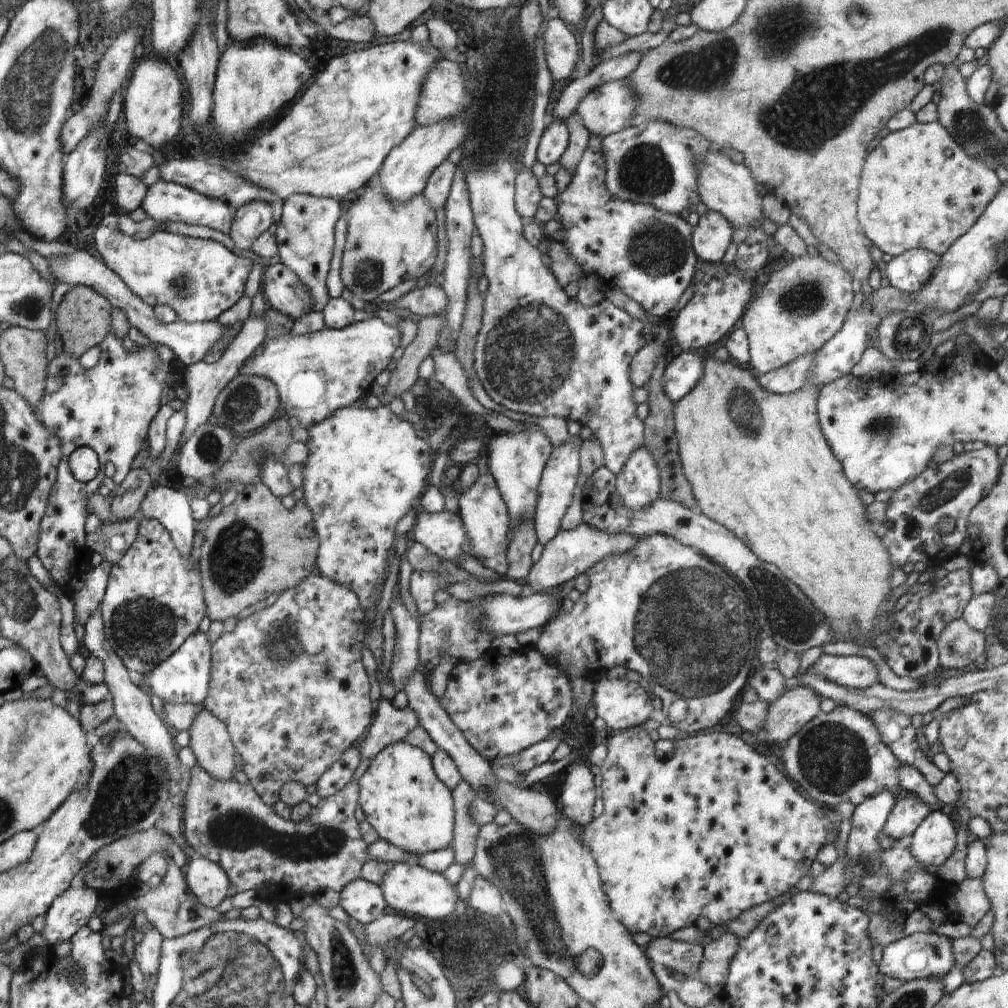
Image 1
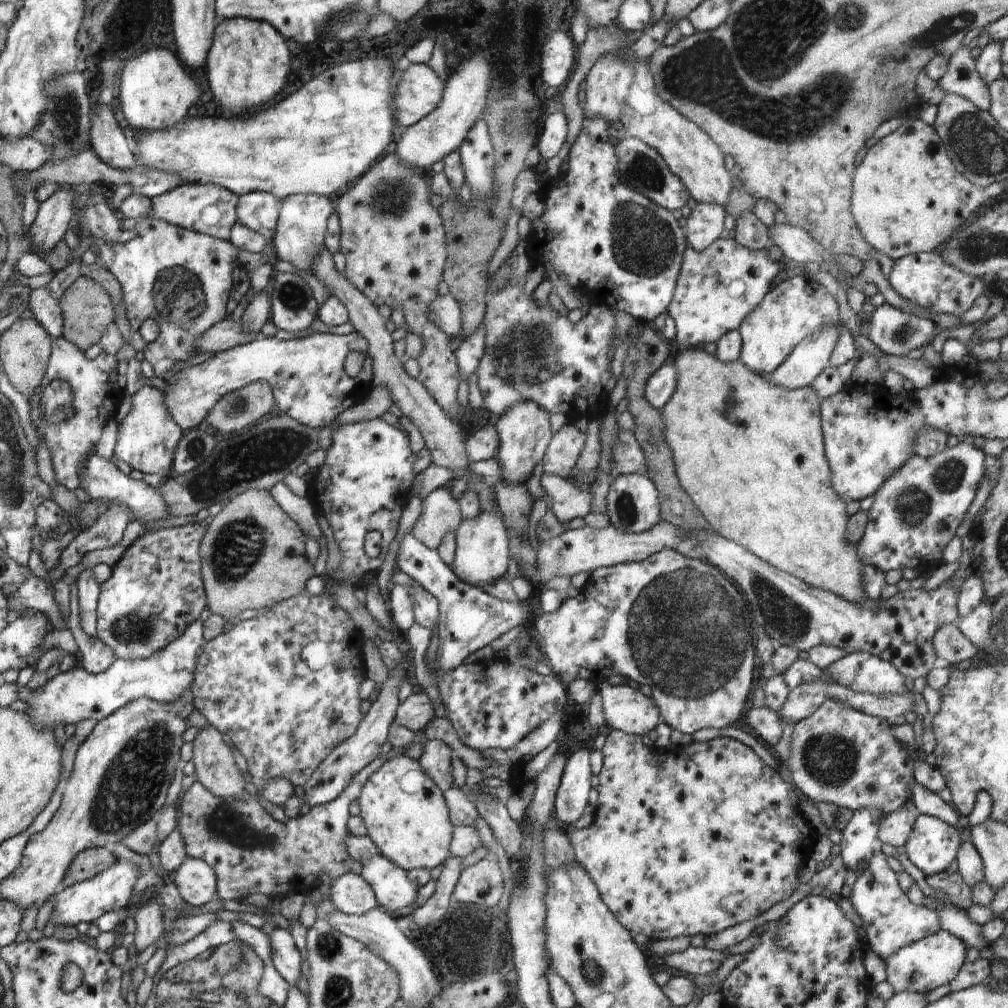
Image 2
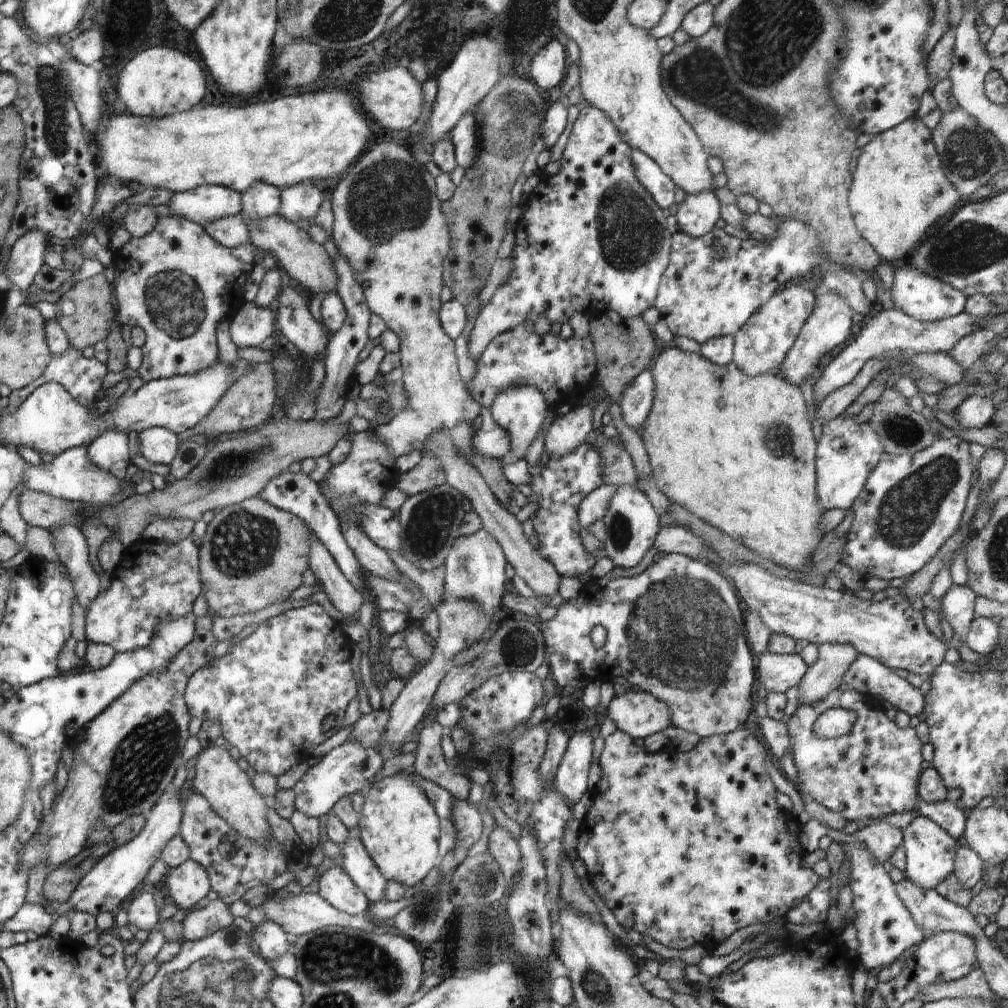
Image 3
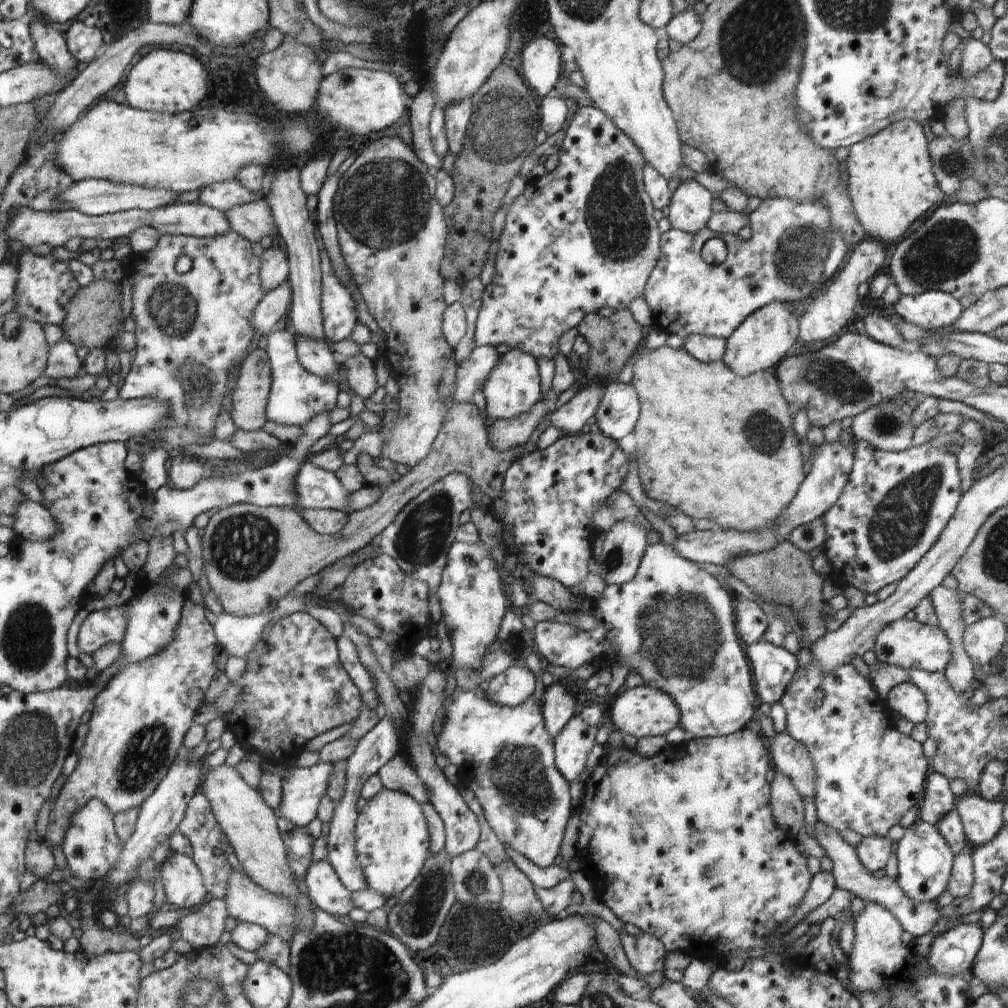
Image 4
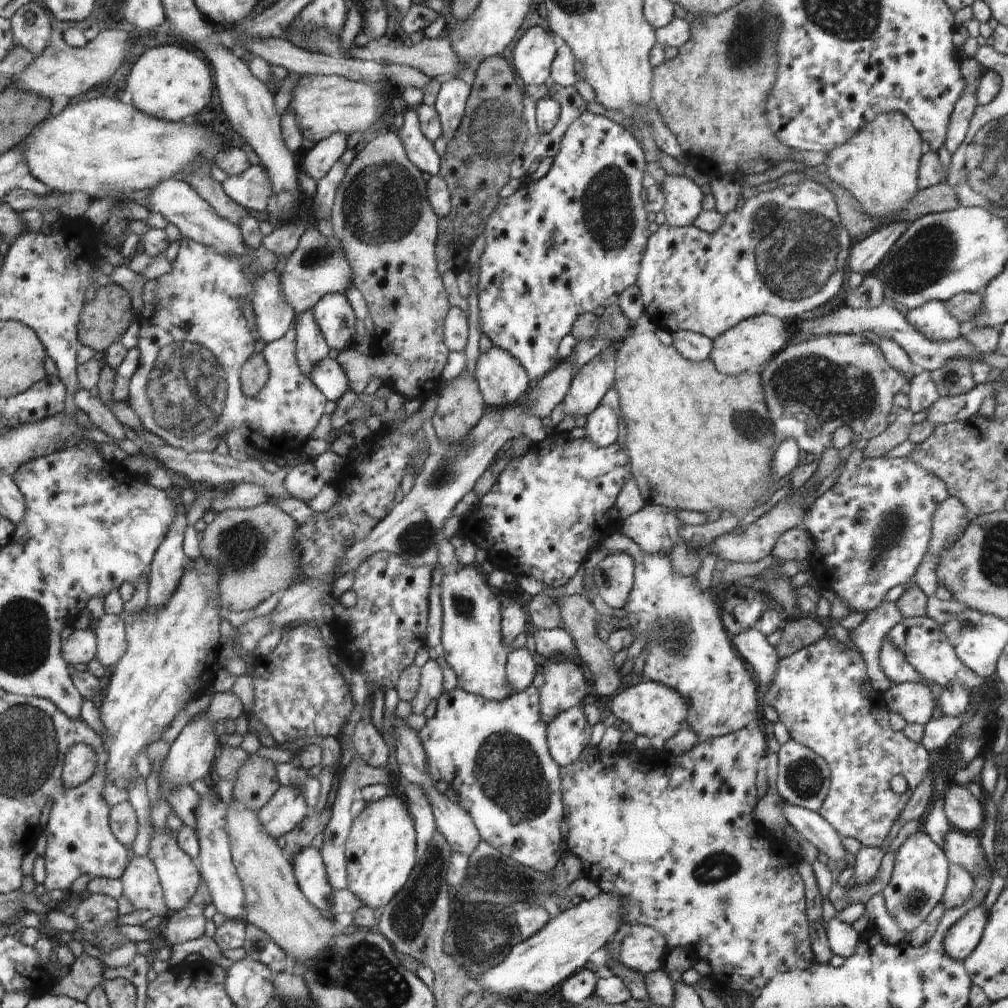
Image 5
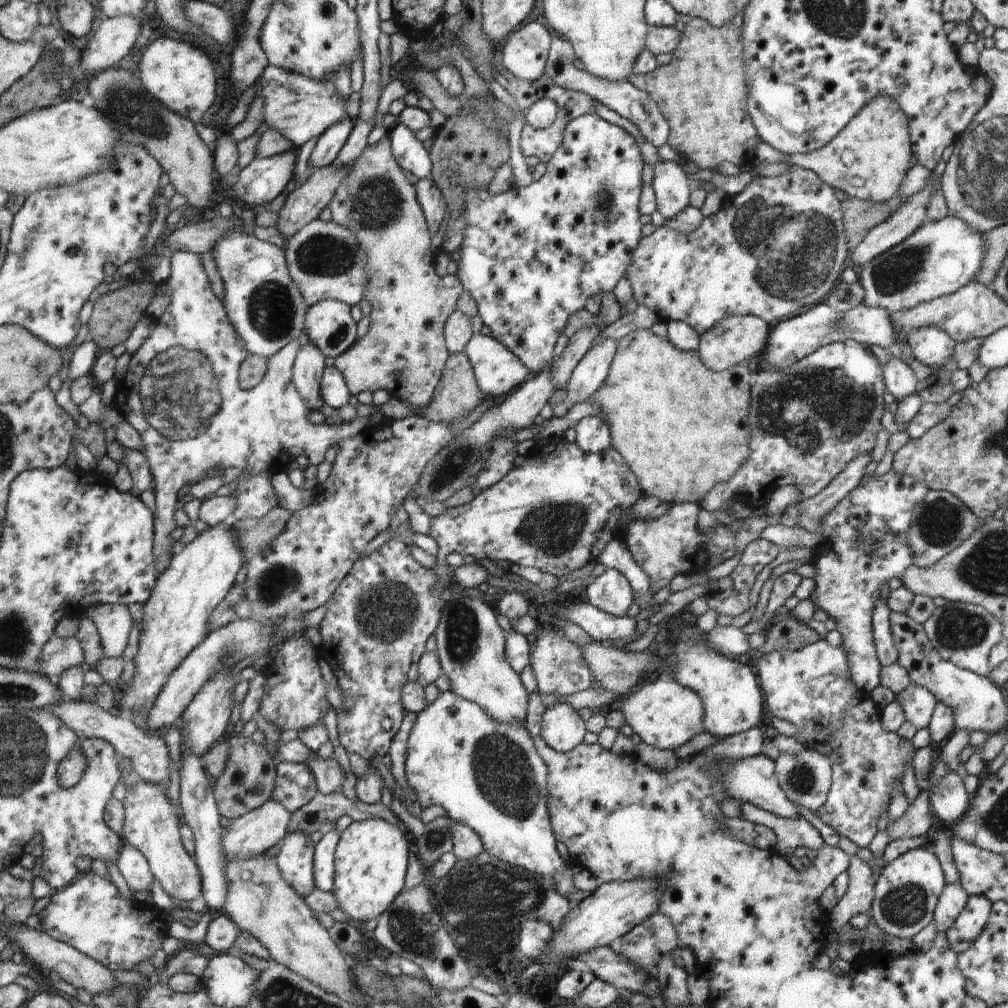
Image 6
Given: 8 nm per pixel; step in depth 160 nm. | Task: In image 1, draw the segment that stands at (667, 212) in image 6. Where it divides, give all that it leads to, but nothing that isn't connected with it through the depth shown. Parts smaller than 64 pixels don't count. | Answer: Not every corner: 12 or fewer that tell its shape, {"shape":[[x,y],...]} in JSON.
{"shape":[[708,210],[695,227],[695,254],[716,264],[732,241],[722,214]]}

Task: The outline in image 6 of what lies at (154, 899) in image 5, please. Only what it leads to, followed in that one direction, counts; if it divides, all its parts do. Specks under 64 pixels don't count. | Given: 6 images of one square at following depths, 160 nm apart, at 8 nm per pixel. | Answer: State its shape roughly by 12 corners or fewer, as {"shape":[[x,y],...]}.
{"shape":[[124,843],[115,863],[132,892],[150,893],[154,873],[140,849]]}

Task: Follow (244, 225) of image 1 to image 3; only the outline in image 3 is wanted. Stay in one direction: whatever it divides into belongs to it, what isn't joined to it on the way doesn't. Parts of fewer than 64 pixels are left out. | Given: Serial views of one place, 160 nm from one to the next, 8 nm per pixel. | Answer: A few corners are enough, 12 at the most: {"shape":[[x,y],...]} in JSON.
{"shape":[[256,183],[242,194],[244,220],[279,214],[281,190]]}

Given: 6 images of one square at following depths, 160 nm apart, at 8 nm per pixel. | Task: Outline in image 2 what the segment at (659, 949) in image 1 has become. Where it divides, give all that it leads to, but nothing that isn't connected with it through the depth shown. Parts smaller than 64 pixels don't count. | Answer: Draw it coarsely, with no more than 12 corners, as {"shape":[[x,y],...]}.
{"shape":[[704,947],[666,954],[670,968],[696,976],[718,971],[726,960]]}

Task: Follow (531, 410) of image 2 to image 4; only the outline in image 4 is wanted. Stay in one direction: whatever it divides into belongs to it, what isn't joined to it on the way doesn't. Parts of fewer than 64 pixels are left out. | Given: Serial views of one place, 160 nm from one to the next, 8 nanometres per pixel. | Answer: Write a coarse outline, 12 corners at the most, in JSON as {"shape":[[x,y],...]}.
{"shape":[[512,349],[482,392],[494,420],[542,400],[536,358]]}

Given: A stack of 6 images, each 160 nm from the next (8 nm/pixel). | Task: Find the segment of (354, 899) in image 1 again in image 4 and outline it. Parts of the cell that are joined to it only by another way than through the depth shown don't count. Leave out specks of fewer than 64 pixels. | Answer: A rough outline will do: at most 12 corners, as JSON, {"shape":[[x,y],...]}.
{"shape":[[312,860],[303,879],[320,910],[348,918],[353,894],[329,862]]}

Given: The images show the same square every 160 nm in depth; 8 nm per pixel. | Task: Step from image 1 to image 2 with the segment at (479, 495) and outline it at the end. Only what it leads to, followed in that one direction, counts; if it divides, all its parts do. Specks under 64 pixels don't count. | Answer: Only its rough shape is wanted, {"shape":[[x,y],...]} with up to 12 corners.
{"shape":[[490,510],[460,522],[450,568],[483,589],[511,566]]}

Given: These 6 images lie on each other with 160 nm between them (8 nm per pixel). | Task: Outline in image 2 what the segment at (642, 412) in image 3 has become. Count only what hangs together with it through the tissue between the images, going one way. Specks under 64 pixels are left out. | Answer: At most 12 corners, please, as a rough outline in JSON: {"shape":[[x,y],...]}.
{"shape":[[664,363],[648,378],[643,394],[662,411],[678,388],[678,370]]}

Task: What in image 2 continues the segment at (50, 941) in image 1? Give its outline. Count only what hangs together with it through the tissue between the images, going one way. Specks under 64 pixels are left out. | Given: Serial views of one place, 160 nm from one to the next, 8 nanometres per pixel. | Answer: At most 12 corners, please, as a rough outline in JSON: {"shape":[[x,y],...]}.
{"shape":[[118,859],[94,878],[60,888],[50,922],[95,923],[120,912],[138,866]]}

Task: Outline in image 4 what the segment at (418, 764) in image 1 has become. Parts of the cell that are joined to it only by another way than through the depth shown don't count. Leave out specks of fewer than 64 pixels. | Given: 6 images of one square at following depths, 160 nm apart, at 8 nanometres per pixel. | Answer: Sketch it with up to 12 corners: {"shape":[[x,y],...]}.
{"shape":[[383,788],[358,813],[368,889],[398,896],[430,852],[421,804]]}

